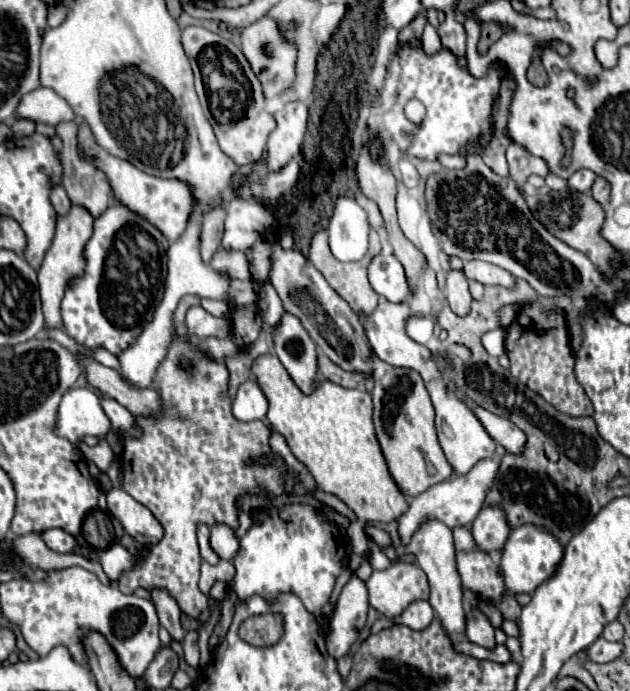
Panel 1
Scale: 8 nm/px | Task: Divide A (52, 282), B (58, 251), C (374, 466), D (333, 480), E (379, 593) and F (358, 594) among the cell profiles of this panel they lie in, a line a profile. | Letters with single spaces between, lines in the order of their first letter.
A B
C D
E
F

